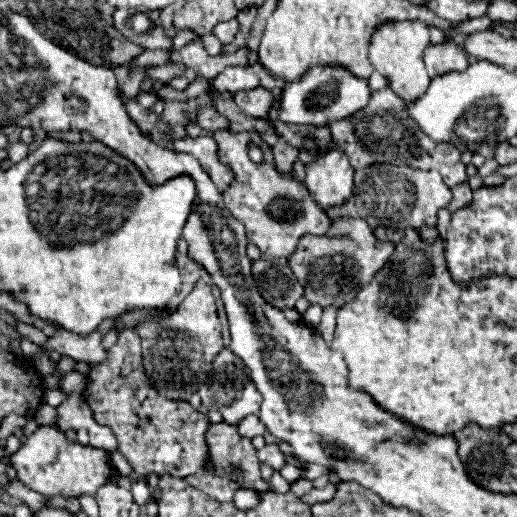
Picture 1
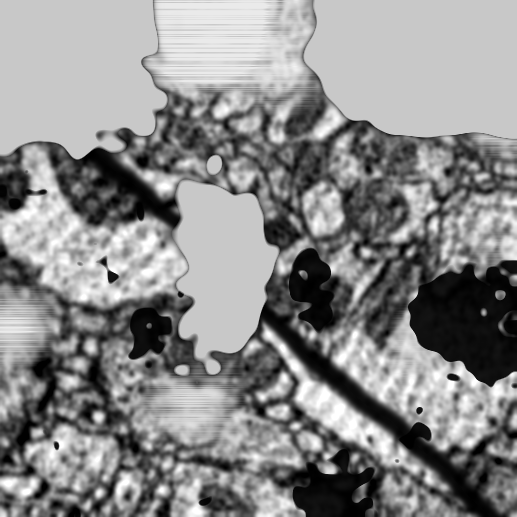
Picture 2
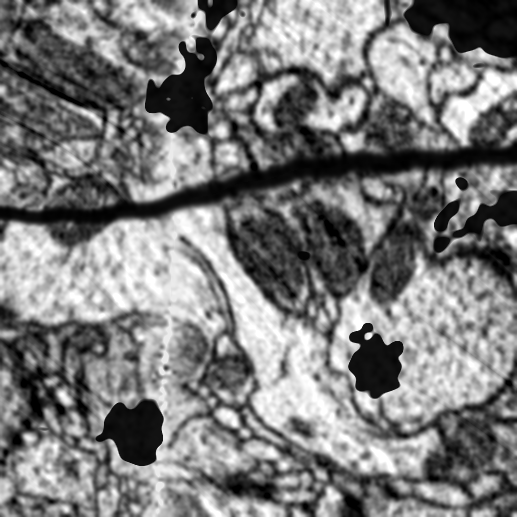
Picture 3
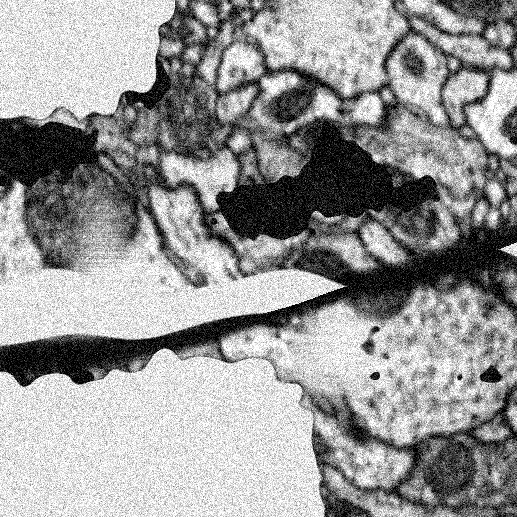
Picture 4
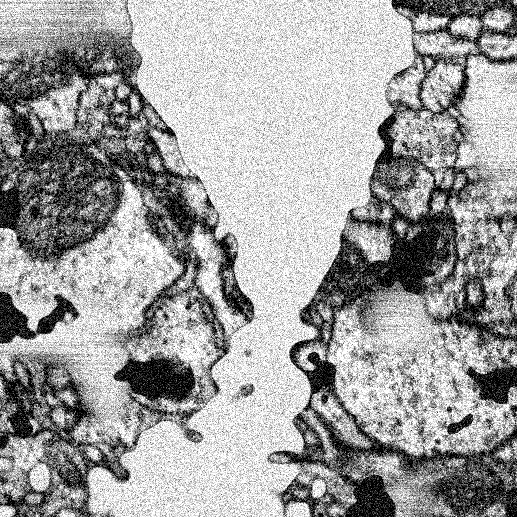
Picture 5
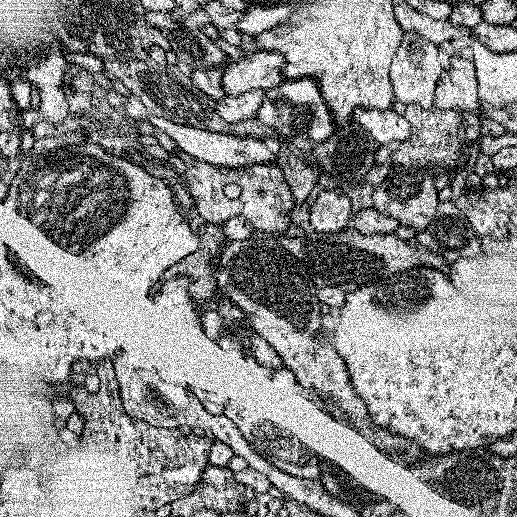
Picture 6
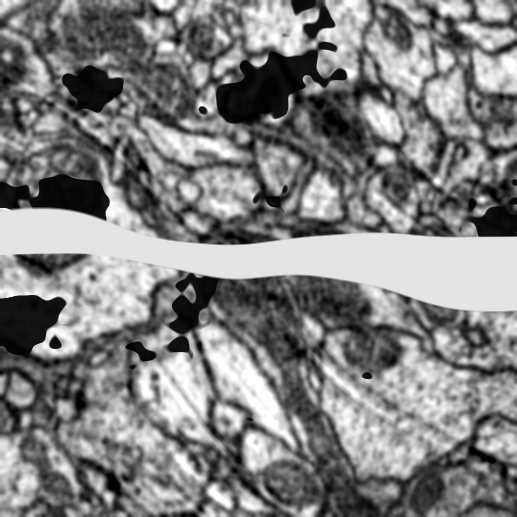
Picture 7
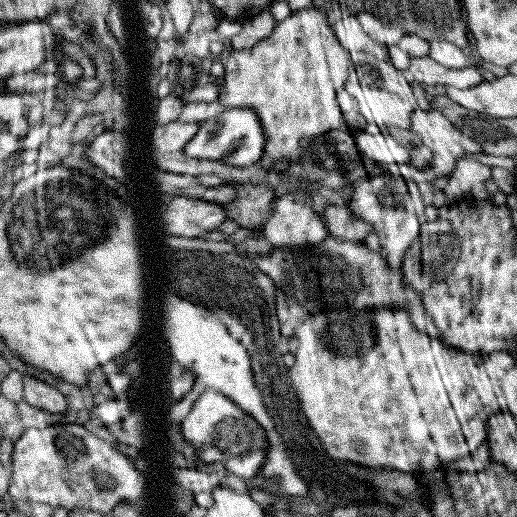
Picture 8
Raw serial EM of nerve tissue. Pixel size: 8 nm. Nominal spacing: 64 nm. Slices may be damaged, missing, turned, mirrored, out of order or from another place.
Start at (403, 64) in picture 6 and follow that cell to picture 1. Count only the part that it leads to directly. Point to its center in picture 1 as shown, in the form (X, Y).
(397, 48)

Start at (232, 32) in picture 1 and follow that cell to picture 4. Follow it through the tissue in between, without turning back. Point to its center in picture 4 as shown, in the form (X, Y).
(208, 12)

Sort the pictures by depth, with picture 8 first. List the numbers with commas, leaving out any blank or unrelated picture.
8, 7, 6, 5, 4, 3, 2, 1

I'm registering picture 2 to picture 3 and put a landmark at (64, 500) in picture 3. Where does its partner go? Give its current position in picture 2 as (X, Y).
(78, 491)

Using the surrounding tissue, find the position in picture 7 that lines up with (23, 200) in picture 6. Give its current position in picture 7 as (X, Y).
(25, 170)

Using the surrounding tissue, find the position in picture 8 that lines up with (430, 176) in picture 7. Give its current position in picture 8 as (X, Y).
(438, 177)

